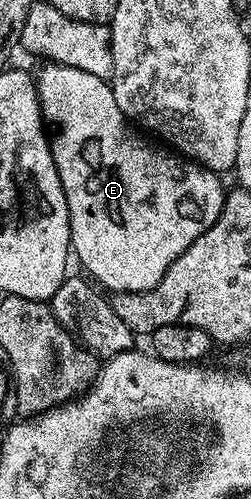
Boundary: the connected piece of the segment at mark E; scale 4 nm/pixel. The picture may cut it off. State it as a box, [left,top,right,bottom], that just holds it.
[37,64,227,294]

